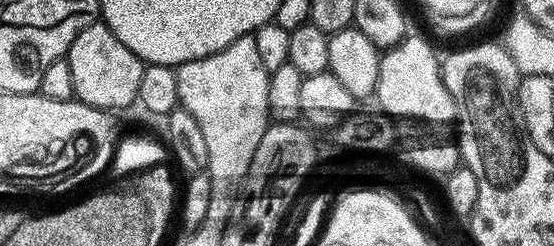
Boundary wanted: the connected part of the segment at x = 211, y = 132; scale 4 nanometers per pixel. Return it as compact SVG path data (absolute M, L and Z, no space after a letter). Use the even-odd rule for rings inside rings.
M253 35L231 43L231 47L215 55L188 61L177 69L180 108L195 115L199 127L203 127L209 152L207 175L214 186L245 185L245 176L255 159L255 151L259 151L259 143L263 143L263 135L271 124L270 76Z

